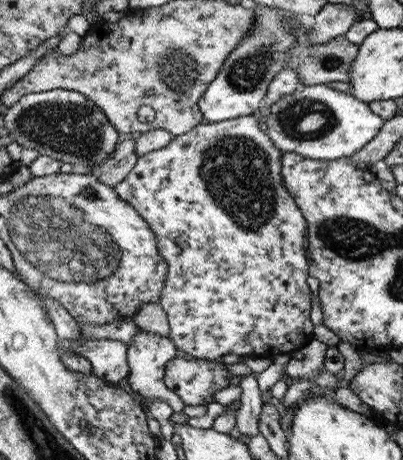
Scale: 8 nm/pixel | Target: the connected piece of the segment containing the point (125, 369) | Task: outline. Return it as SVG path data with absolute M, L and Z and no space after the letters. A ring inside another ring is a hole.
M69 340L60 342L60 356L67 351L88 357L92 363L93 374L110 384L123 385L131 366L128 364L128 346L119 340Z

